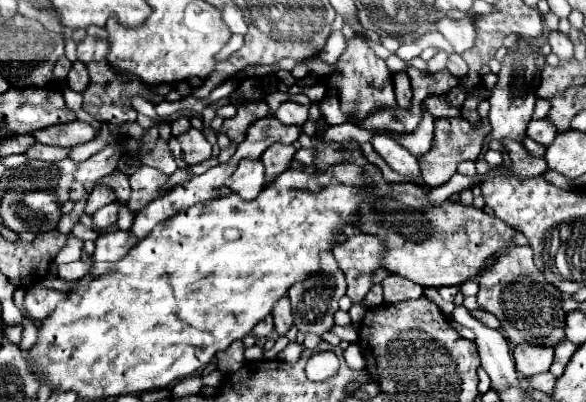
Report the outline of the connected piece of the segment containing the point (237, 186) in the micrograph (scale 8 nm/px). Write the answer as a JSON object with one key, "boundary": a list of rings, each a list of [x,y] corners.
{"boundary":[[[242,159],[226,183],[228,189],[238,193],[246,201],[256,199],[264,185],[264,165],[260,159]]]}

